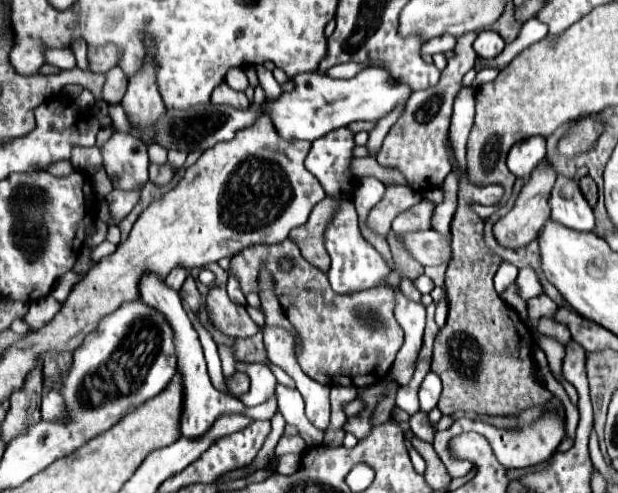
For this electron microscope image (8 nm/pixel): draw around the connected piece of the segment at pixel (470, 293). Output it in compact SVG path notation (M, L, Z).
M466 173L460 175L458 181L458 205L456 213L450 225L452 235L452 261L448 263L446 271L446 297L448 297L448 321L440 329L434 341L434 355L432 355L432 371L440 375L442 379L442 395L438 401L438 409L442 415L452 415L456 411L474 411L474 413L516 413L530 405L544 405L552 393L540 383L534 361L532 361L532 331L528 325L518 317L518 313L500 299L492 285L492 277L498 271L502 259L498 255L492 255L488 245L482 239L484 221L474 213L472 205L480 203L485 206L497 205L504 194L500 185L488 185L485 187L474 187Z

